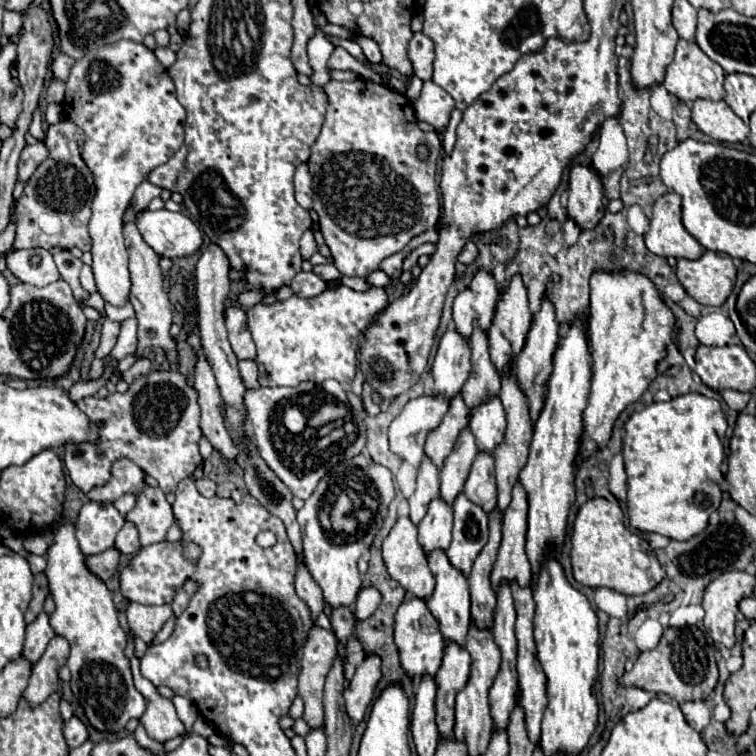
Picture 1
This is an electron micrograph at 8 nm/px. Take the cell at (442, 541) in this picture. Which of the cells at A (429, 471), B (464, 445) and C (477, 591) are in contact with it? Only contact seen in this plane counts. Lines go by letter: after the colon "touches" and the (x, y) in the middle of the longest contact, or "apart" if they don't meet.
A: touches (427, 509)
B: touches (445, 499)
C: apart

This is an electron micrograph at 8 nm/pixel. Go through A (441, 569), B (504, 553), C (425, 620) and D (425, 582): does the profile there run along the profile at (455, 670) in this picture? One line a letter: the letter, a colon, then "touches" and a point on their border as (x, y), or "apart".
A: touches (456, 642)
B: apart
C: touches (441, 658)
D: apart

